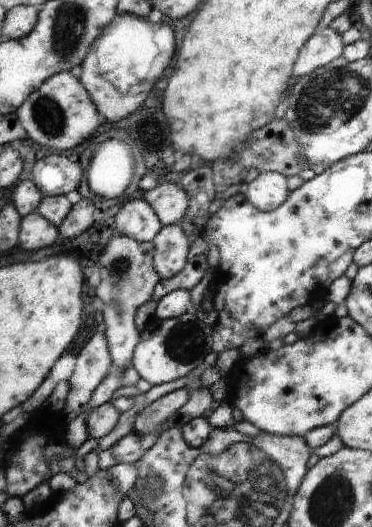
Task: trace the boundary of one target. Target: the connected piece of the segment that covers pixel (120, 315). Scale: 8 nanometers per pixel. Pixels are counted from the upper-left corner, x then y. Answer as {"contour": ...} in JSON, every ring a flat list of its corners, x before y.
{"contour":[[115,234,109,248,105,250,105,254,101,256,101,284,97,288,97,296,105,302,105,322,107,322,107,336,109,336,109,346,111,346,111,356,113,356,113,366,109,368,109,374,103,378,101,386,97,386,97,390,93,390,91,394,91,400,89,400,89,406,79,412,79,416,75,416,73,420,65,422,63,424,63,430,65,430,65,446,69,448,69,456,65,460,61,460,61,472,69,472,71,466,75,466,75,456,77,456,77,450,91,438,89,436,89,416,97,412,97,408,105,406,107,402,111,402,111,398,115,396,115,392,119,388,125,386,125,372,133,366,133,358,135,358,135,350,137,350,137,344,141,342,141,334,135,326,135,314,137,310,153,300,155,296,155,290,157,286,161,286,161,276,157,274,157,268,155,268,155,256,153,256,153,242,137,242,133,238,127,238,127,236,119,236]]}

